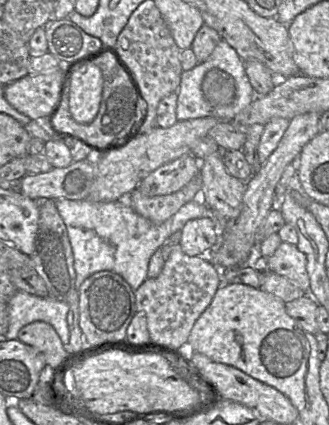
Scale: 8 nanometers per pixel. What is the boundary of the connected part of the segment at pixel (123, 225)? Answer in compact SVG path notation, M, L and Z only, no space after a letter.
M91 199L54 201L68 232L78 290L92 274L112 271L119 274L135 292L148 278L149 261L155 251L166 244L173 233L180 231L187 221L211 215L209 207L200 199L186 203L160 224L142 217L131 206L120 201L98 202Z

